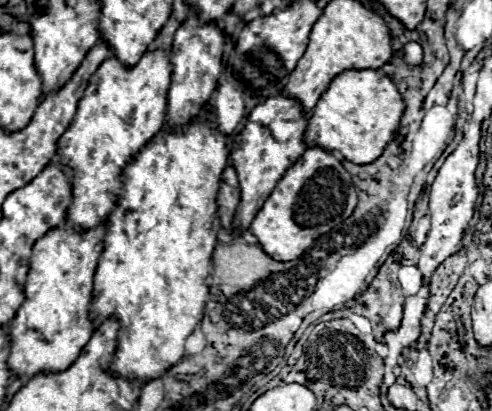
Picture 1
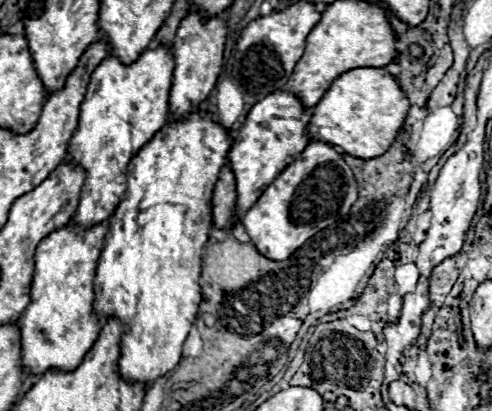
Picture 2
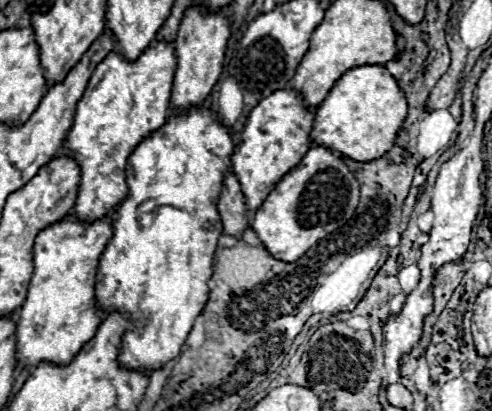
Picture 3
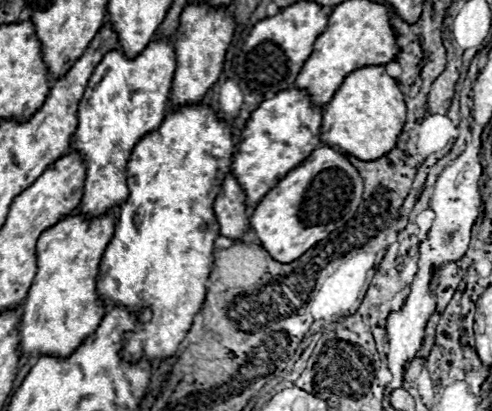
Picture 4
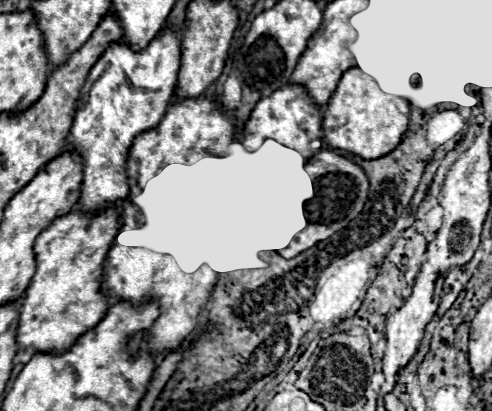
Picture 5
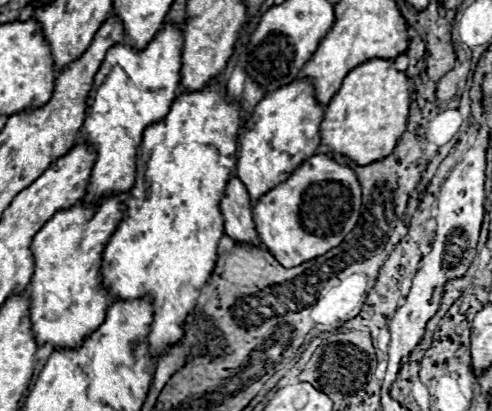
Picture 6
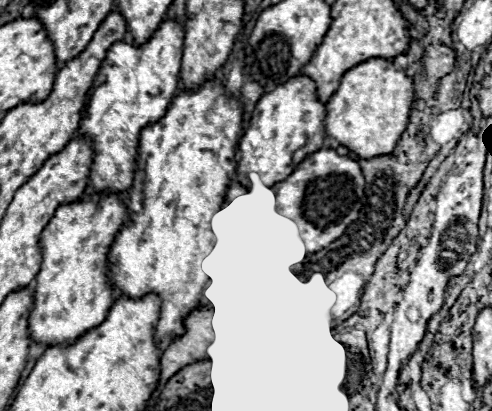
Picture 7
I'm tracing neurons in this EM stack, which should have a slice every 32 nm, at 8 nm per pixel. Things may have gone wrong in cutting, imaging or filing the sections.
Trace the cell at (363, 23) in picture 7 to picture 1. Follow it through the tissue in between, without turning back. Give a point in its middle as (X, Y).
(350, 36)

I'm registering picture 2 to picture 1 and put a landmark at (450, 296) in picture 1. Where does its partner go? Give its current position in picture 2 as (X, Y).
(448, 293)

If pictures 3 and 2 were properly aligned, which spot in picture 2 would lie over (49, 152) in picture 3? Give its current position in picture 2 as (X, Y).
(58, 155)

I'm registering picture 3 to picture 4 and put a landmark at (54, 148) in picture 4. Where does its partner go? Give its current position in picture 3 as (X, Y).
(49, 147)

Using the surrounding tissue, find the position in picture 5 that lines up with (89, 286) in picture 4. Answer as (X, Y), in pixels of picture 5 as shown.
(90, 286)

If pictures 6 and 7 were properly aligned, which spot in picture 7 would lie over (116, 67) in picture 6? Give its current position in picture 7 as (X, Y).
(115, 68)

